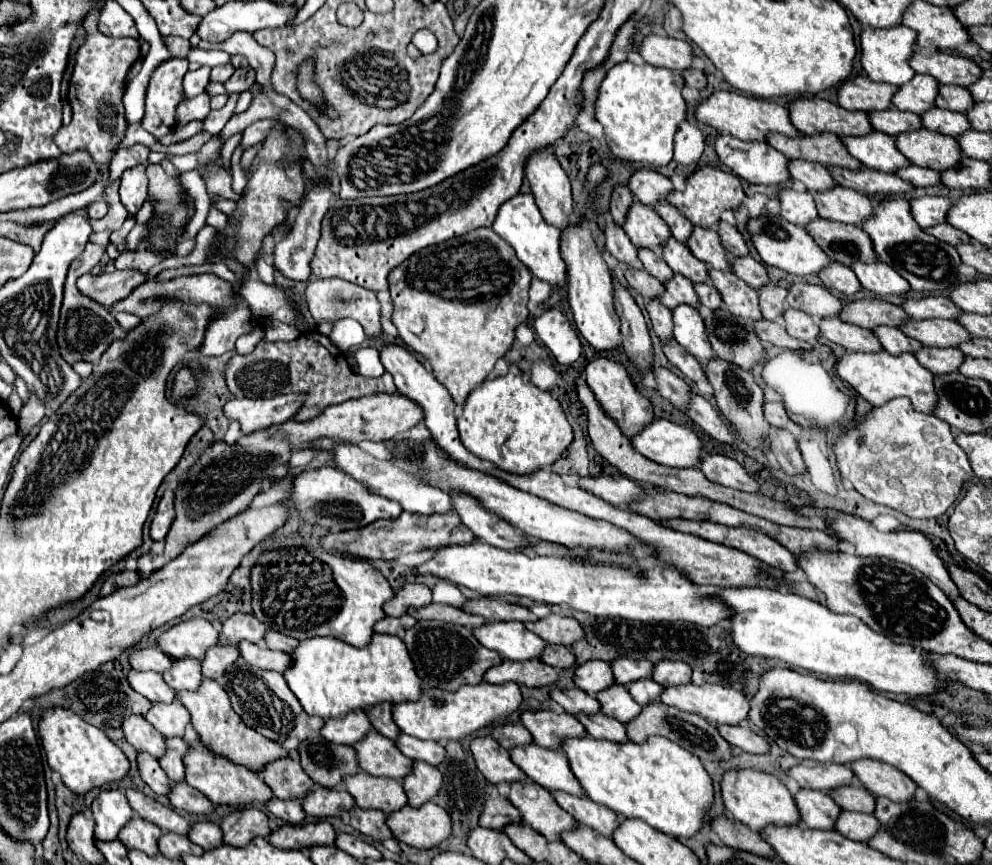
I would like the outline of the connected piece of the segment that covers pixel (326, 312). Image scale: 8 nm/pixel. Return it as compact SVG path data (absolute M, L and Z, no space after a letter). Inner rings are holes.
M320 278L308 284L306 288L306 302L308 302L308 310L312 314L312 318L318 320L340 320L340 318L354 318L358 320L366 334L370 338L380 338L380 306L376 300L376 292L362 288L358 284L352 284L348 280L342 278Z

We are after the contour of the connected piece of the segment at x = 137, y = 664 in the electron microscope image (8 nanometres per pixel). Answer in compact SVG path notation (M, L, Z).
M142 648L142 650L132 650L130 652L130 664L134 670L140 670L140 672L148 672L148 670L154 670L154 672L166 672L172 668L172 658L168 658L168 654L164 654L162 650L156 650L156 648Z

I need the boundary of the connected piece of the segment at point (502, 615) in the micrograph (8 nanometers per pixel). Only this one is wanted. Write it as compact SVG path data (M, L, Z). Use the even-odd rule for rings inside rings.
M482 598L482 600L470 600L462 610L470 612L470 614L478 614L486 620L492 622L510 622L510 620L518 620L518 622L536 622L538 618L524 606L518 604L508 604L508 602L500 602L500 600L490 600L490 598Z

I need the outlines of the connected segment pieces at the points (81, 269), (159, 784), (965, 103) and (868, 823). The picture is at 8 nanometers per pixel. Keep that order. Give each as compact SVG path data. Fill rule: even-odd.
M88 244L88 250L84 250L84 254L82 254L80 258L76 258L76 262L72 262L72 266L70 266L70 270L68 270L68 282L66 282L66 286L64 286L64 294L70 294L70 296L76 294L76 280L78 280L82 274L90 272L90 270L100 262L102 252L104 252L104 248Z
M138 752L138 768L140 768L140 776L142 780L156 792L162 796L168 796L172 790L172 780L164 774L164 770L160 768L158 760L152 758L150 754L140 754Z
M940 86L940 94L936 96L936 106L952 112L964 112L974 106L974 98L968 88L958 86Z
M844 810L836 822L836 832L856 842L868 842L870 838L876 836L878 830L880 830L880 822L872 814Z

